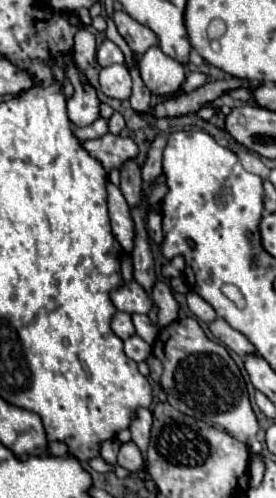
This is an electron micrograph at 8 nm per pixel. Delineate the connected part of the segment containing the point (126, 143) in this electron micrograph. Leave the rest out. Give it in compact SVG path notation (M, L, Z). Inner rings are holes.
M105 133L99 139L93 141L83 141L83 147L97 157L103 167L109 169L121 169L121 165L129 159L135 159L139 149L135 145L133 139L125 139L121 135L113 135L113 133Z

